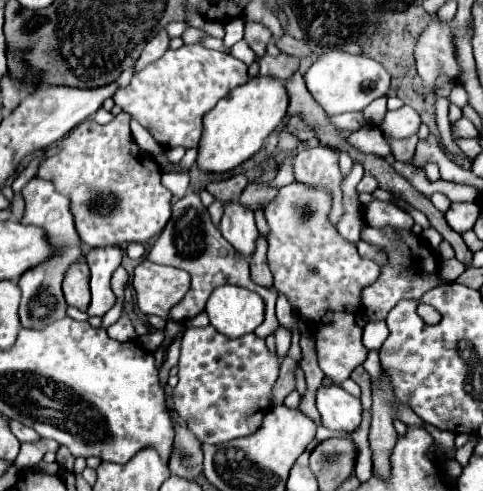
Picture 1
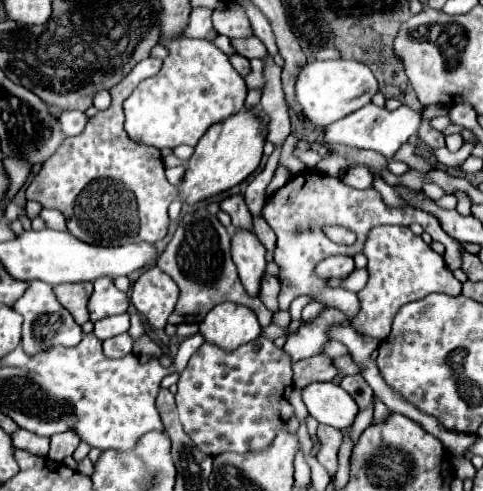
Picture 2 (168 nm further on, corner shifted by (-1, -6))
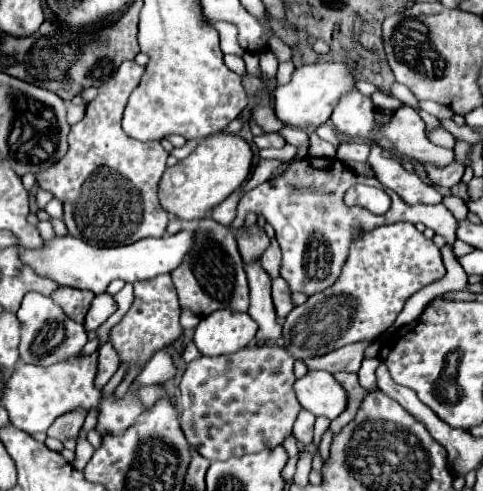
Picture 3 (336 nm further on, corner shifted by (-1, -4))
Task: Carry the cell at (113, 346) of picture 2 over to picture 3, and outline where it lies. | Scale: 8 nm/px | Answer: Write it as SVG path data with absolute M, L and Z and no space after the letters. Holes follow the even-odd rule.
M107 342L101 350L99 350L99 364L97 364L97 376L95 376L95 386L103 388L109 378L117 372L119 368L119 356L115 354L113 346Z

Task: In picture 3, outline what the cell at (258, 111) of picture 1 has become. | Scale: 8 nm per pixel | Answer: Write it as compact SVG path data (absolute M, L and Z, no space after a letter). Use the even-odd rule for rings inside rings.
M213 134L199 142L199 146L171 168L165 170L159 182L159 202L165 212L179 220L201 220L205 214L221 204L229 194L233 194L251 172L251 146L231 134Z

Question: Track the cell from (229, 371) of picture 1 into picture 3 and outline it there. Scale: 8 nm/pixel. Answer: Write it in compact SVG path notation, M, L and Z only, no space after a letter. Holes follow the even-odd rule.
M255 346L255 348L243 348L235 354L227 354L227 356L201 356L193 362L189 362L183 378L181 378L181 384L179 384L179 390L181 390L181 404L183 404L183 410L181 410L181 428L185 432L185 438L189 440L189 444L207 460L215 462L215 460L227 460L227 458L235 458L235 456L243 456L243 454L255 454L259 450L271 450L273 446L281 446L283 440L291 434L291 428L293 428L293 422L301 410L301 404L295 396L295 390L293 390L293 382L295 382L295 374L293 374L293 362L295 358L291 358L291 354L285 350L285 348L279 348L279 346Z

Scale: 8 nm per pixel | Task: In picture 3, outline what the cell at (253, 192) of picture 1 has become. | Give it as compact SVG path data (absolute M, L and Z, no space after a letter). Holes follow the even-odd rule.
M271 240L271 246L267 248L267 254L263 254L261 258L261 266L263 270L275 280L279 276L279 266L281 266L281 248L277 244L277 240Z

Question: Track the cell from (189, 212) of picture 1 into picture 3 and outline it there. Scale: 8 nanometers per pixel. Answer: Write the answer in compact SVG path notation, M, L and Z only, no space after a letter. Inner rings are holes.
M211 214L197 222L195 226L195 246L191 254L187 254L183 266L171 272L173 284L179 294L181 308L191 308L197 316L207 316L209 312L229 308L233 312L247 312L249 310L249 286L245 264L237 250L237 242L227 226L215 222Z

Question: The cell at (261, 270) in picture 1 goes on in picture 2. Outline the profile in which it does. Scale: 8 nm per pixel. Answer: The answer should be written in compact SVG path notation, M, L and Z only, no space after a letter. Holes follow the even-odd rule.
M265 274L261 280L261 290L259 290L259 298L263 300L263 304L267 308L271 308L273 312L277 312L277 296L281 290L281 282L275 276Z

